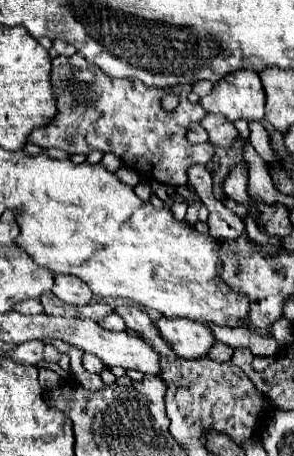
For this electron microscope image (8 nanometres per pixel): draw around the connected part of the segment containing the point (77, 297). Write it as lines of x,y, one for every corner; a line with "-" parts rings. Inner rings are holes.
57,275
53,293
67,305
87,305
93,299
91,289
79,277
73,275

